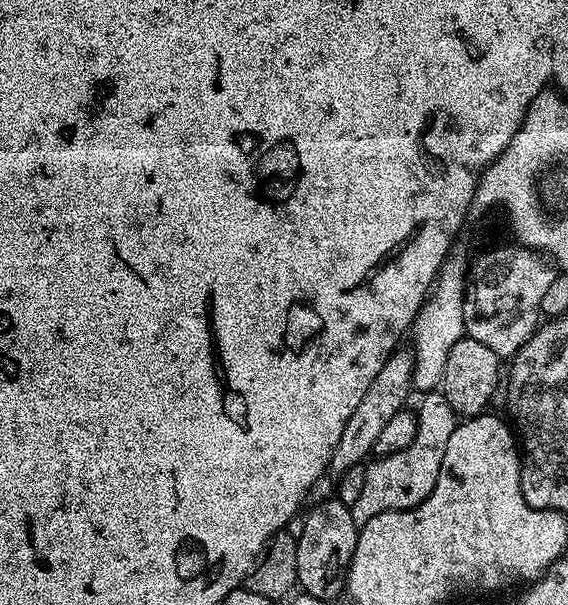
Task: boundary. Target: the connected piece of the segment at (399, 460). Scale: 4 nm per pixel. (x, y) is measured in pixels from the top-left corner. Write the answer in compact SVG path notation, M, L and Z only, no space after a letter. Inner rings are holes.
M442 397L424 399L427 400L417 407L419 417L417 437L413 437L409 449L401 449L401 453L380 455L374 460L376 463L368 462L366 464L365 485L362 487L357 501L353 501L353 505L350 507L356 527L363 527L370 519L381 513L413 509L417 505L421 505L421 501L425 501L429 497L429 493L433 493L433 485L437 485L437 473L441 473L441 461L445 457L445 449L449 449L449 437L453 437L453 429L457 426L457 416L453 405L449 405L449 401L445 401Z

